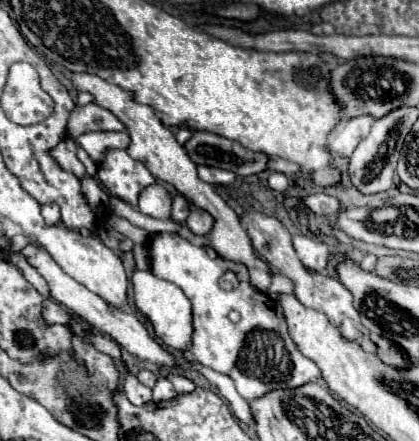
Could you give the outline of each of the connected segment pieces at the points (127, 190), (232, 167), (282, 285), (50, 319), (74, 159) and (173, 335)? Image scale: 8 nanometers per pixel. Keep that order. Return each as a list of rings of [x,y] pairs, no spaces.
[[[119,149],[107,153],[105,161],[99,165],[97,179],[111,195],[121,197],[133,207],[137,205],[139,193],[157,181],[141,161],[131,159],[127,151]]]
[[[195,131],[193,137],[185,143],[185,151],[195,165],[221,167],[241,177],[255,175],[267,169],[267,155],[247,151],[239,143],[219,137],[215,133]]]
[[[273,273],[271,275],[271,285],[269,285],[269,293],[273,295],[281,295],[281,293],[293,293],[293,285],[287,277],[283,277],[281,273]]]
[[[53,299],[43,301],[43,317],[47,323],[63,323],[63,325],[67,325],[71,319],[71,315],[65,311],[65,307]]]
[[[65,137],[65,139],[51,151],[51,155],[55,157],[55,161],[57,161],[63,169],[75,173],[79,179],[89,177],[85,165],[83,165],[83,163],[79,161],[79,157],[77,157],[77,143],[75,143],[75,139]]]
[[[137,271],[131,277],[131,281],[133,281],[133,289],[135,289],[137,309],[149,317],[149,321],[153,323],[155,335],[167,347],[173,347],[179,351],[189,351],[193,347],[193,307],[191,307],[191,301],[187,299],[187,295],[175,283],[163,281],[159,277],[155,277],[151,271]]]

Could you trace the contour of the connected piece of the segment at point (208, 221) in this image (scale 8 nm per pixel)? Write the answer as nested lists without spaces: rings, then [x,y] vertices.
[[[193,207],[191,215],[187,217],[187,227],[197,235],[207,235],[213,229],[213,223],[215,223],[213,215],[199,207]]]

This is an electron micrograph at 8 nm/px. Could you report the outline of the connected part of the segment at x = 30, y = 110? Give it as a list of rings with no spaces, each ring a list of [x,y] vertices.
[[[15,63],[3,89],[1,107],[17,125],[35,125],[53,113],[51,97],[41,89],[39,75],[29,63]]]

